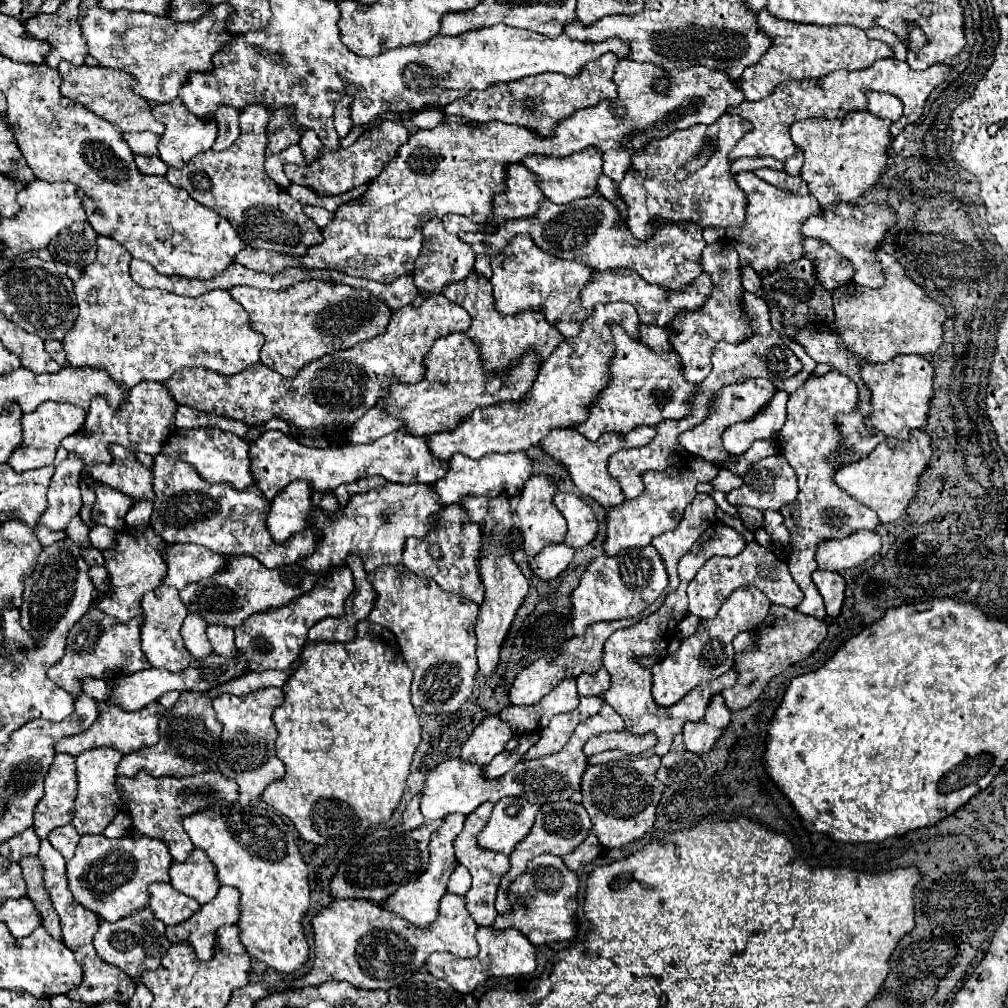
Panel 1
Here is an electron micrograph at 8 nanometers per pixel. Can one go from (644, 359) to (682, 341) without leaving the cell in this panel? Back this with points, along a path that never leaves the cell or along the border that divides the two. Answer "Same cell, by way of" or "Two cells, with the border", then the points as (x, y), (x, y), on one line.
Two cells, with the border (674, 351), (677, 352), (677, 354), (681, 357), (682, 365), (684, 368), (684, 377), (689, 382), (692, 382), (694, 385), (696, 385)

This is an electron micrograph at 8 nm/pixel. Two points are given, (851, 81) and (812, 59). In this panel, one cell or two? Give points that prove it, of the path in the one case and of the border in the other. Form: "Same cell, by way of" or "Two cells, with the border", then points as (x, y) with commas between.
Two cells, with the border (770, 94), (778, 85), (787, 80), (819, 79), (837, 70), (864, 70), (872, 66), (877, 60), (892, 57)

